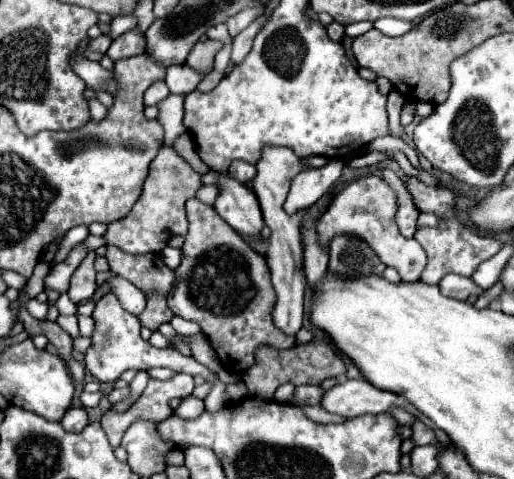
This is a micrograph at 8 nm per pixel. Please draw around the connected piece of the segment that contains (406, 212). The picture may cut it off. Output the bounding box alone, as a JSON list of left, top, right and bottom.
[381,168,419,238]

